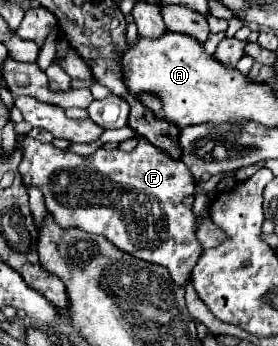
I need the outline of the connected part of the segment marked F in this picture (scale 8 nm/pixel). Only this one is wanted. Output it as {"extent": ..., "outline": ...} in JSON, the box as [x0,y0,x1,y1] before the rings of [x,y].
{"extent":[17,134,203,288],"outline":[[[19,134],[17,138],[23,152],[19,164],[23,182],[25,186],[43,190],[47,210],[61,228],[101,234],[121,252],[165,266],[173,282],[185,288],[193,266],[203,254],[203,246],[195,236],[195,178],[181,160],[161,154],[145,138],[131,152],[101,148],[93,156],[79,156],[69,150],[59,150],[53,144],[45,146],[27,134]]]}

